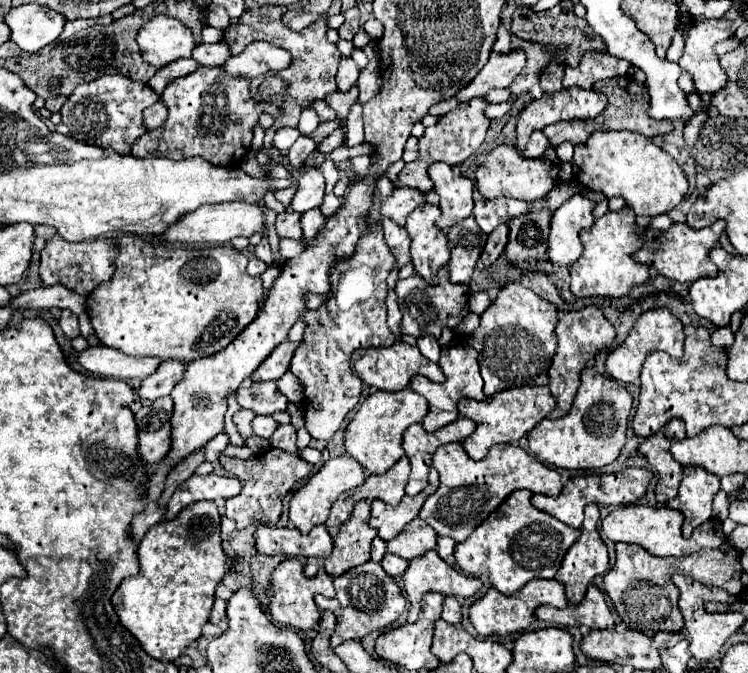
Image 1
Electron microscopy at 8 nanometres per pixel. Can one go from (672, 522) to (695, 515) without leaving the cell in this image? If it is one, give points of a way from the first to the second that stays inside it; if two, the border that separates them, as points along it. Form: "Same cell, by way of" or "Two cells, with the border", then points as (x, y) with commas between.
Two cells, with the border (679, 509), (685, 518), (682, 526), (682, 532), (686, 538), (690, 538), (693, 531), (697, 527), (711, 519)

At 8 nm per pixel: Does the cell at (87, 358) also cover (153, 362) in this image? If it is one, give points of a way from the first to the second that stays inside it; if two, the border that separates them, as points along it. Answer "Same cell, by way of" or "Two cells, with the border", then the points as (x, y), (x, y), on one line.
Same cell, by way of (120, 366)

